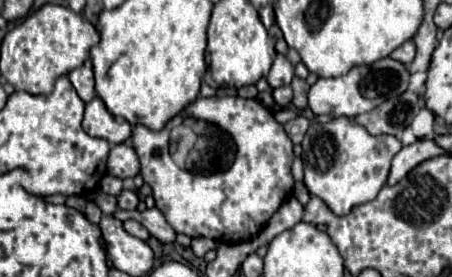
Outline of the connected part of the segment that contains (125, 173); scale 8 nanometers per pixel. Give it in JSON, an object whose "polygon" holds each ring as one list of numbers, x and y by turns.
{"polygon":[[121,143,121,145,113,145,109,151,109,159,107,159,107,173,119,179,125,177,135,177,139,173,139,159,133,147]]}

